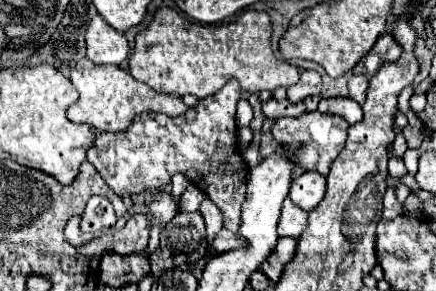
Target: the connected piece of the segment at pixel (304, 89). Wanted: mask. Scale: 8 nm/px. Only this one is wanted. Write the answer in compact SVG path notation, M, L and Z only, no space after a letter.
M305 70L301 74L301 80L287 88L287 100L301 102L307 96L319 96L321 94L321 76L315 70Z

